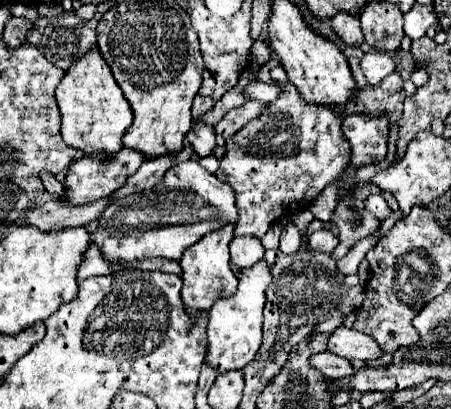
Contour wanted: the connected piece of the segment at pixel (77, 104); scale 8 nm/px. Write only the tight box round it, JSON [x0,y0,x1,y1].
[57,46,133,154]

